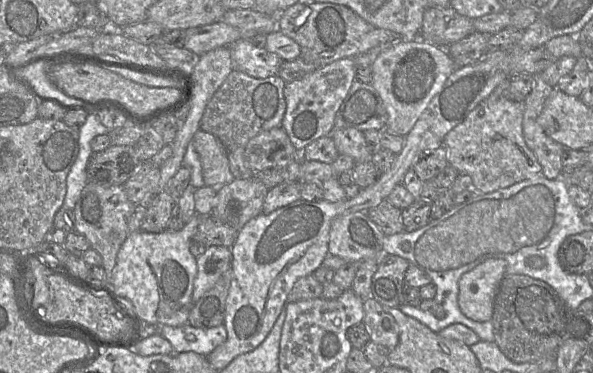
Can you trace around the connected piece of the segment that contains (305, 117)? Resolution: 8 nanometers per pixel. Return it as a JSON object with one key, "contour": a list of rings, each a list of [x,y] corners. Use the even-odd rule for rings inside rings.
{"contour":[[[343,58],[286,83],[284,97],[286,111],[281,127],[292,145],[301,153],[318,138],[331,135],[338,109],[355,79],[356,65],[353,58]]]}

